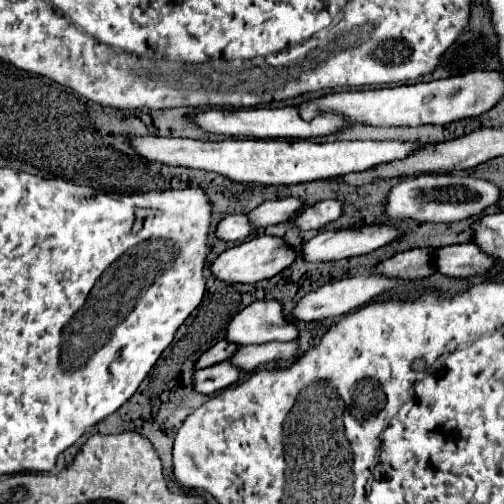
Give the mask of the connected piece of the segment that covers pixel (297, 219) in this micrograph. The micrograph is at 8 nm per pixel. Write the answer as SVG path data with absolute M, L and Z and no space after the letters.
M328 199L328 201L320 201L312 207L306 207L304 211L294 215L294 225L300 231L318 231L324 225L336 221L342 215L342 207L340 201L336 199Z

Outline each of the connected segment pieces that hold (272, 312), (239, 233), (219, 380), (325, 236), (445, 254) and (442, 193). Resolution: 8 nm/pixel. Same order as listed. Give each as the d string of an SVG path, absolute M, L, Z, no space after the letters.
M254 301L228 325L226 339L236 345L258 345L268 341L292 341L298 329L282 315L276 301Z
M226 215L218 227L216 227L216 237L222 241L242 241L246 239L254 227L248 223L246 215Z
M230 361L212 365L208 369L200 369L194 371L192 375L192 389L202 393L202 395L212 395L218 393L230 385L234 385L240 377L240 371L236 371L236 367L232 367Z
M372 225L372 227L352 227L340 231L320 231L316 237L304 243L304 261L338 261L356 255L370 253L392 239L398 239L400 231L392 225Z
M474 243L448 245L432 251L436 269L450 277L470 277L484 273L494 265L494 257L484 255Z
M410 175L394 185L384 203L384 217L390 221L418 221L418 223L452 223L480 215L488 205L496 203L500 191L496 185L476 177L460 175Z

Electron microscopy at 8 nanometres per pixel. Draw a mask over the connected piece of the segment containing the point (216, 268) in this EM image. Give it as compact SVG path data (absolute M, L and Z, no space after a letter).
M262 235L262 237L256 237L256 239L250 239L246 243L240 243L224 253L220 253L212 265L210 265L210 271L216 279L222 279L226 283L258 283L258 281L264 281L264 279L270 279L272 275L280 273L284 267L288 267L292 261L296 259L296 253L292 247L286 245L284 239L280 237L268 237L268 235Z

